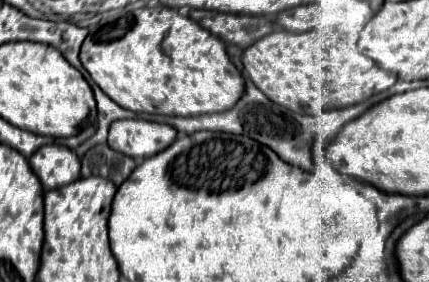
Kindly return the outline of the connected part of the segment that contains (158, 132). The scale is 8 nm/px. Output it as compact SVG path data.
M119 119L109 127L107 145L129 157L149 157L173 143L177 131L145 119Z

